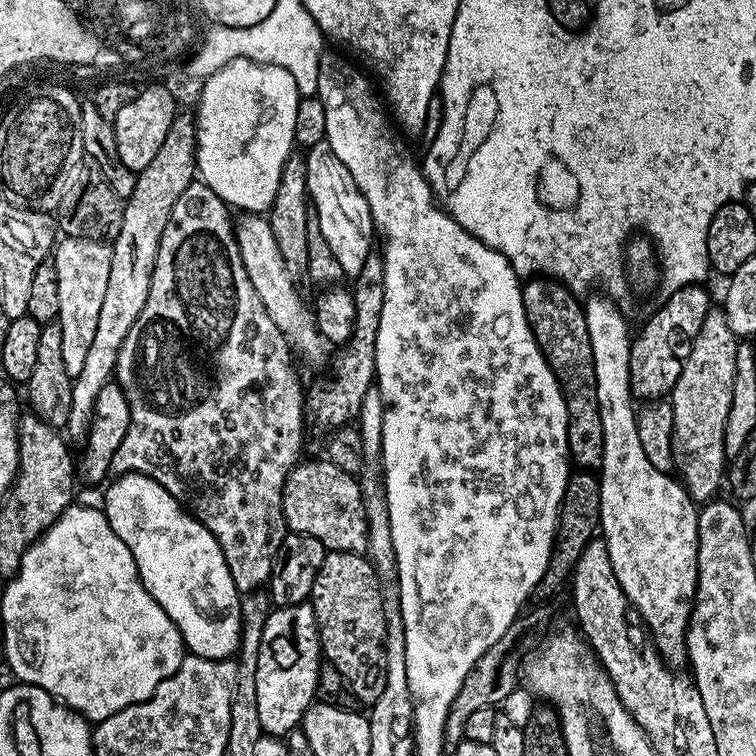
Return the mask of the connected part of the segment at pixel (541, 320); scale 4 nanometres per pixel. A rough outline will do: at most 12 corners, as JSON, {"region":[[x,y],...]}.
{"region":[[551,278],[523,285],[531,336],[560,383],[568,454],[602,458],[581,301]]}

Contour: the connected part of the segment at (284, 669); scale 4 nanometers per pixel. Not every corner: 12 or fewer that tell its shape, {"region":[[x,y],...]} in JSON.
{"region":[[311,603],[273,607],[256,667],[262,733],[284,738],[317,699]]}

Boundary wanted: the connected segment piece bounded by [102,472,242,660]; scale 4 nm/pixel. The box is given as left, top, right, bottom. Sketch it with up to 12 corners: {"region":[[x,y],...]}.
{"region":[[143,472],[104,517],[191,655],[235,657],[242,593],[220,544]]}

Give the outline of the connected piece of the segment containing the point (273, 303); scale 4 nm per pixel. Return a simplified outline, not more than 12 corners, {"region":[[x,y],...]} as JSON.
{"region":[[260,214],[234,227],[270,322],[308,360],[325,345]]}

